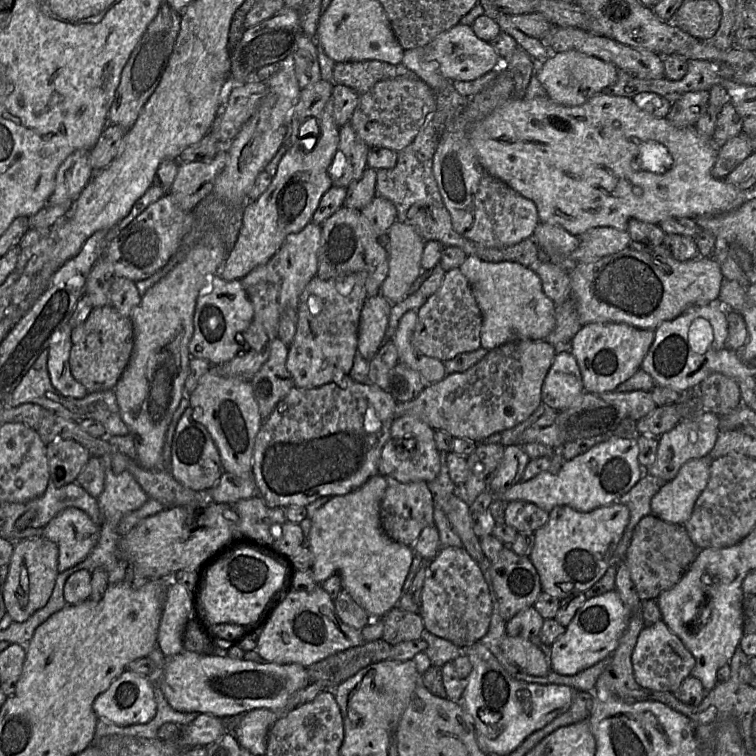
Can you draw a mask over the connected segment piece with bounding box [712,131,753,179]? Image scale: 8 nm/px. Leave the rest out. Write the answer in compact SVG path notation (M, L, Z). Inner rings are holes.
M742 131L728 139L718 148L717 160L712 175L717 179L725 179L739 164L752 154L749 137Z

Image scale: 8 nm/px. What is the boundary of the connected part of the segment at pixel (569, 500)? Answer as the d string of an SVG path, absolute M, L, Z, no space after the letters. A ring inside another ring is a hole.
M612 436L598 443L585 453L565 460L557 473L542 472L527 481L520 481L494 498L506 502L524 500L548 512L555 506L570 506L581 512L590 512L618 501L641 478L643 467L638 462L637 438Z

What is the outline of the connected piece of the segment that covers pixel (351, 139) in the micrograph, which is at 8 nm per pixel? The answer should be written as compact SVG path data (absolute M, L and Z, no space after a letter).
M347 123L340 127L340 142L338 151L332 163L332 168L335 160L338 157L339 162L343 162L345 172L336 178L333 175L333 186L348 187L352 182L360 179L368 167L367 157L370 147L365 144L354 131L351 123Z

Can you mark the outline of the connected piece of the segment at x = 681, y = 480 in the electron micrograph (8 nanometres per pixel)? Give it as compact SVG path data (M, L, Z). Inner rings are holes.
M706 455L686 462L677 475L666 482L652 497L651 514L668 523L684 525L693 511L696 500L708 483L712 460Z

